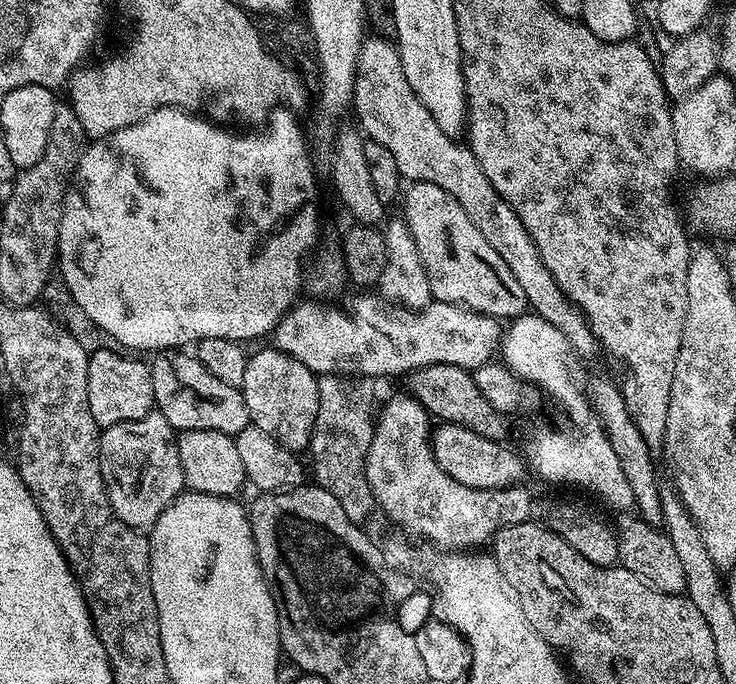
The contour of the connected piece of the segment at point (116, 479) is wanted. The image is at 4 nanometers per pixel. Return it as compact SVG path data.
M158 411L130 422L118 422L100 434L100 473L114 514L126 526L151 529L157 518L185 491L182 462L178 462L177 433Z

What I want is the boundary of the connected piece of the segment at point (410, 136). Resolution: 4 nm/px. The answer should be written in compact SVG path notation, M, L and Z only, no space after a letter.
M372 34L360 46L356 56L356 81L352 87L351 111L356 111L355 123L365 137L378 146L386 146L394 162L398 162L398 170L405 181L430 182L434 186L442 186L462 210L466 210L466 218L474 222L478 234L498 250L502 262L510 266L514 279L522 285L526 293L529 309L540 316L550 326L562 330L568 345L577 357L592 356L598 352L596 335L584 321L584 315L562 294L558 282L546 270L526 226L518 214L490 186L490 178L482 174L482 166L478 166L478 158L474 158L472 149L467 143L445 134L442 126L434 122L430 110L422 106L418 94L410 90L410 82L406 82L406 70L402 70L399 51L391 39Z

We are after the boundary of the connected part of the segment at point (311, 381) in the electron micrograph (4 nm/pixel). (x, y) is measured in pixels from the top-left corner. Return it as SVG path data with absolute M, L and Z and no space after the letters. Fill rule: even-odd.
M265 346L261 352L252 352L248 357L246 378L244 379L244 401L248 411L251 427L262 430L262 434L270 434L274 442L288 448L293 454L300 454L309 447L312 433L315 430L315 415L318 414L318 382L317 373L311 372L302 362L290 358L290 354L279 352L277 348Z

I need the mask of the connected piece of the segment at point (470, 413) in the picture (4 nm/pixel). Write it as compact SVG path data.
M435 364L407 373L402 383L408 387L405 388L407 395L416 399L428 411L429 417L445 424L466 426L466 430L474 430L474 434L482 434L482 438L501 442L509 439L505 413L494 410L494 406L482 398L482 390L478 390L469 369Z

